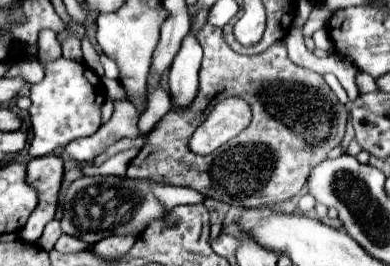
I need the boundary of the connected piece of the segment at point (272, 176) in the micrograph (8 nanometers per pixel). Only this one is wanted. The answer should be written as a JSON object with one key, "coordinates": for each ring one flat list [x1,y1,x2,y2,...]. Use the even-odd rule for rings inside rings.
{"coordinates":[[204,25,198,33,204,49,200,67,200,91,190,105,170,107,170,111,148,133,144,147,130,161,128,177,148,177,166,185,192,187,206,197,220,201,254,201,254,205,272,205,292,199,306,185,314,165,326,159,326,153,340,145,348,111,326,87,322,75,294,65,286,55,284,43,274,43,260,55,244,57,230,49,222,29],[240,85,242,99,252,107,252,123,214,155,194,155,188,151,190,133,206,117,210,103,222,87]]}

